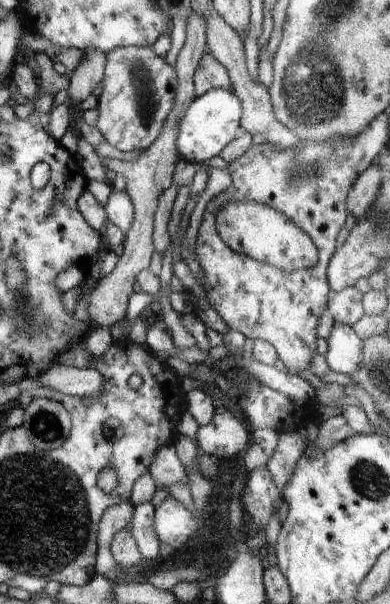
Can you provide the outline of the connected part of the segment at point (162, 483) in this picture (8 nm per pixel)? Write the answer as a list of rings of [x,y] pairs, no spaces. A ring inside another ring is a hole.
[[[173,444],[157,452],[157,458],[153,460],[149,471],[157,490],[168,490],[171,485],[183,481],[189,485],[186,468],[180,464]]]

